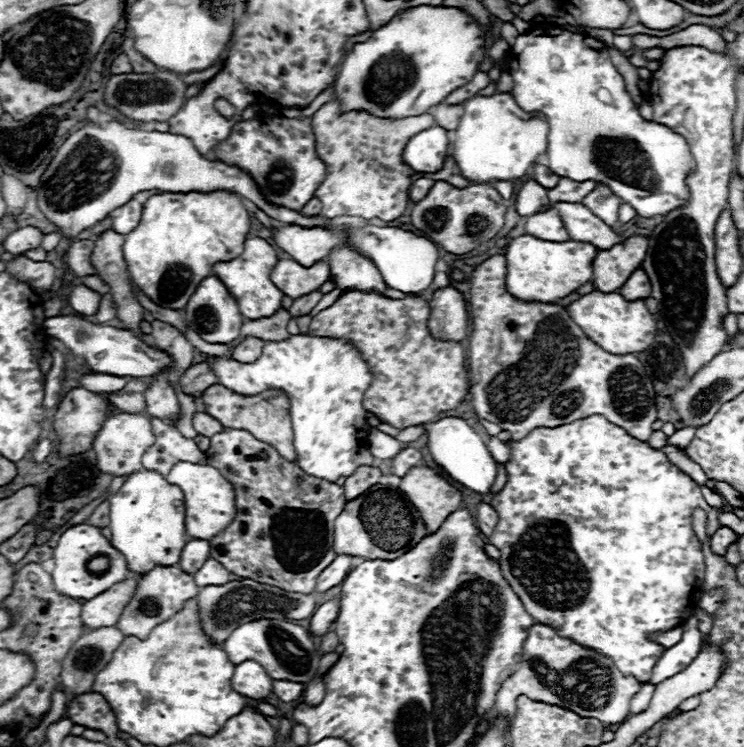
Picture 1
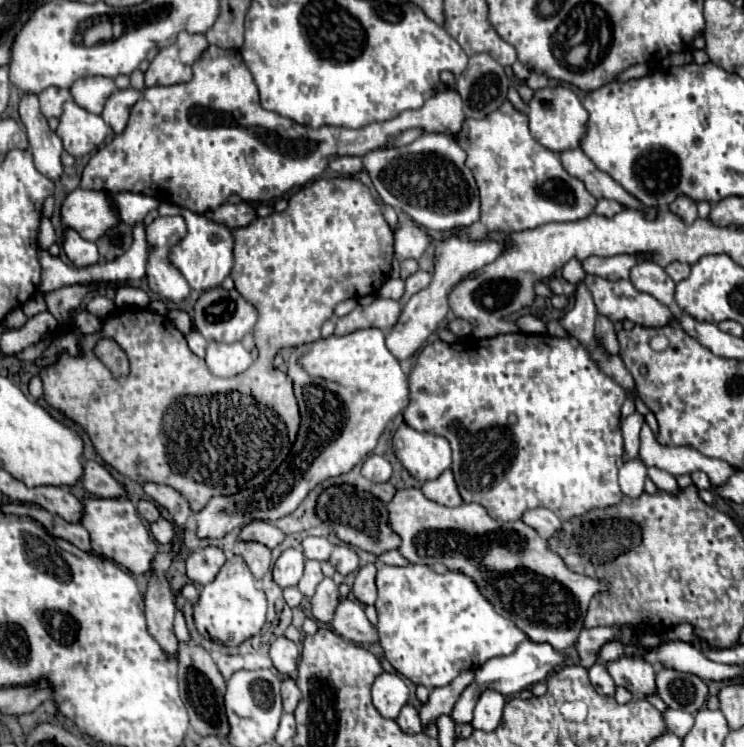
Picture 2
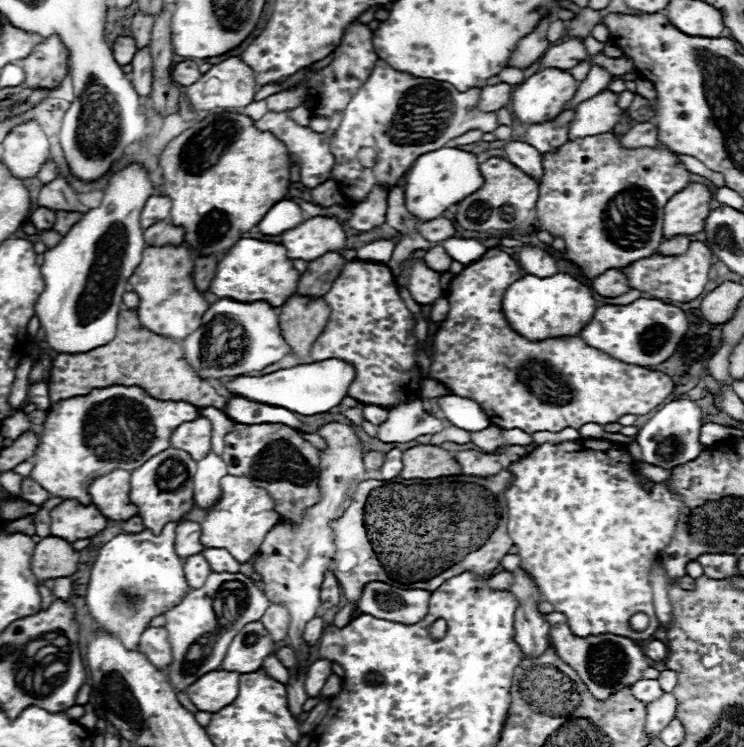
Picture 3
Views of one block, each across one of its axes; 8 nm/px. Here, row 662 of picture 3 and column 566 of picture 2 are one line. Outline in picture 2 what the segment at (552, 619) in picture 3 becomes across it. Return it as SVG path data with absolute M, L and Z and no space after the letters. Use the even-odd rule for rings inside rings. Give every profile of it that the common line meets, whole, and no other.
M418 488L398 490L388 504L388 512L394 532L402 538L398 550L412 564L434 566L438 546L438 562L448 570L470 576L494 610L512 620L528 640L550 644L554 650L576 644L584 628L588 602L596 592L604 590L604 584L570 572L564 560L550 552L546 540L522 520L498 522L474 502L448 508L428 500Z

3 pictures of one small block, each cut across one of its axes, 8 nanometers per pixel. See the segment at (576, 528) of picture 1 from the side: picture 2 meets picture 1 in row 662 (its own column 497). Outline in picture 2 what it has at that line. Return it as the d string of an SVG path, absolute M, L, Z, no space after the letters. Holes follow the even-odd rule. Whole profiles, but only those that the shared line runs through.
M382 564L378 566L376 572L376 586L382 604L378 612L378 626L376 626L380 636L380 646L388 662L414 684L422 684L426 688L446 686L460 672L476 670L494 656L506 656L514 652L514 648L522 640L526 640L526 634L518 632L512 620L498 616L492 604L478 592L478 586L468 576L462 576L462 572L436 574L430 566L422 566L422 564L412 564L406 568Z

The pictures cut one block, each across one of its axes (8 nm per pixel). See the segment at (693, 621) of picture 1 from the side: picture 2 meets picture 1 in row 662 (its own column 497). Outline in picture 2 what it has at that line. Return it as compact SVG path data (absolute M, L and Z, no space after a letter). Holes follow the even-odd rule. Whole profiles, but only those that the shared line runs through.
M524 640L522 644L518 644L518 648L508 654L508 656L496 656L490 658L486 664L482 664L476 672L474 672L474 682L460 694L452 718L456 724L464 724L464 722L472 722L472 710L476 706L476 700L480 696L480 692L488 686L498 688L498 692L506 694L506 696L514 696L518 692L522 692L522 688L530 688L536 682L546 680L546 676L564 662L564 658L560 656L560 652L556 652L554 648L550 648L548 644L534 644L530 640Z

